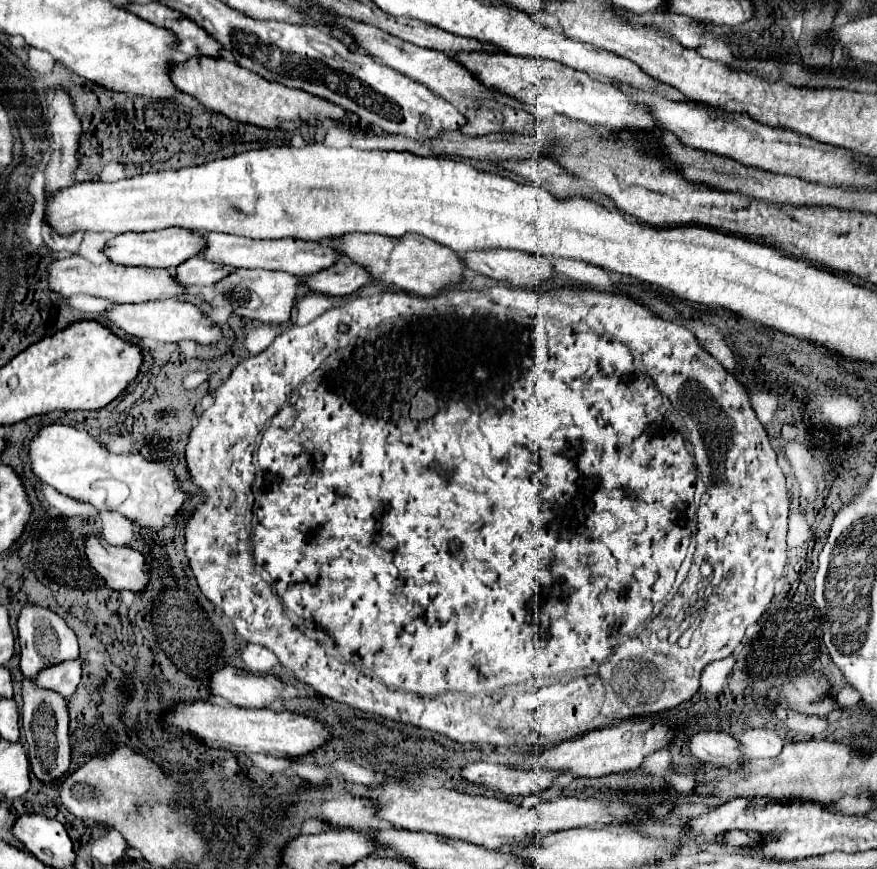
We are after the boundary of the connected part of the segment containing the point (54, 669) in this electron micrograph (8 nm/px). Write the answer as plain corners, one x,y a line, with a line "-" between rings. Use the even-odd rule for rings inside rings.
63,661
63,665
51,665
49,669
41,669
37,675
37,685
45,689
53,689
63,697
71,697
81,681
81,661

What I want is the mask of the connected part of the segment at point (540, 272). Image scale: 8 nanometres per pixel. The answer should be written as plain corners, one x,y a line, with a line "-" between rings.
485,249
477,253
459,255
465,269
493,277
497,281
507,281
517,287
539,287
549,279
555,269
549,261
511,249

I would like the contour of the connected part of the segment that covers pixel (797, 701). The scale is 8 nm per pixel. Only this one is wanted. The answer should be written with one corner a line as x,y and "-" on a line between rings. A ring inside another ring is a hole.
811,675
797,677
779,689
779,705
791,707
805,715
829,715
837,703
827,697
827,681

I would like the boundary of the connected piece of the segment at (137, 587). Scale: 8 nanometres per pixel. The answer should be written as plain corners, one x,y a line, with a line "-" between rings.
87,535
85,555
89,565
111,589
141,591
149,581
149,575
143,569
143,555
131,547
109,545
101,535

